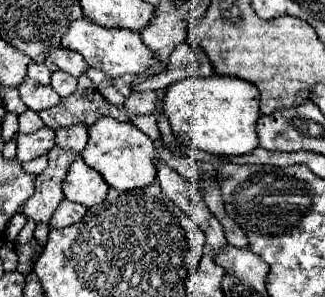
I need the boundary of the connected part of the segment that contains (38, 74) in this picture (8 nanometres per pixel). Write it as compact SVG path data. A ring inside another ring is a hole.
M30 63L28 65L28 77L40 85L50 85L50 75L52 73L44 63Z

